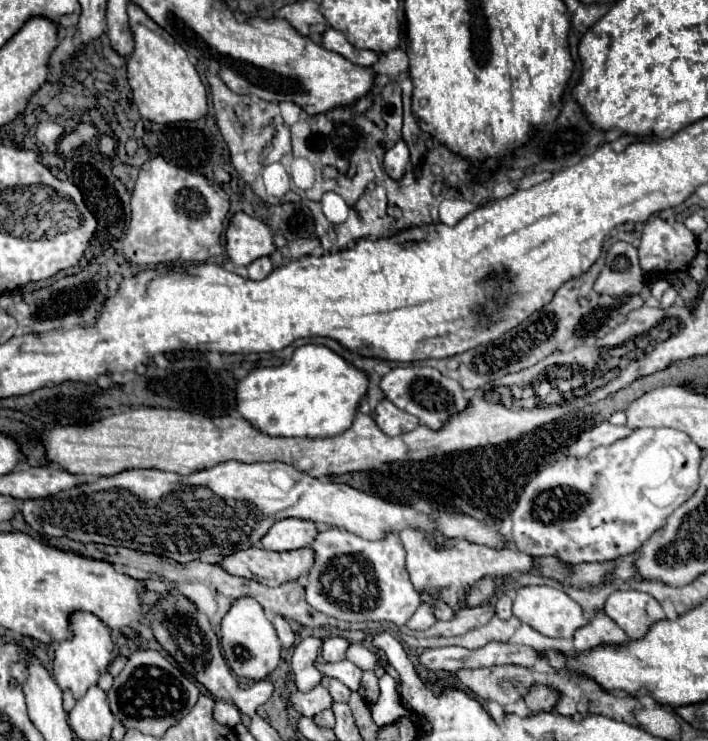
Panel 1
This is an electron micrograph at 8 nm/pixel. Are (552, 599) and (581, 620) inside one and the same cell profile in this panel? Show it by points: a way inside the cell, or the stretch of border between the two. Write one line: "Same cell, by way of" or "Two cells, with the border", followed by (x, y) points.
Same cell, by way of (569, 606)

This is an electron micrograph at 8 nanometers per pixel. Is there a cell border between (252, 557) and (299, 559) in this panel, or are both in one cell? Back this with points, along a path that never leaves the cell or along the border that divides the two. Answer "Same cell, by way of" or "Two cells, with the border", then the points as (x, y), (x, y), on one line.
Same cell, by way of (297, 560)

